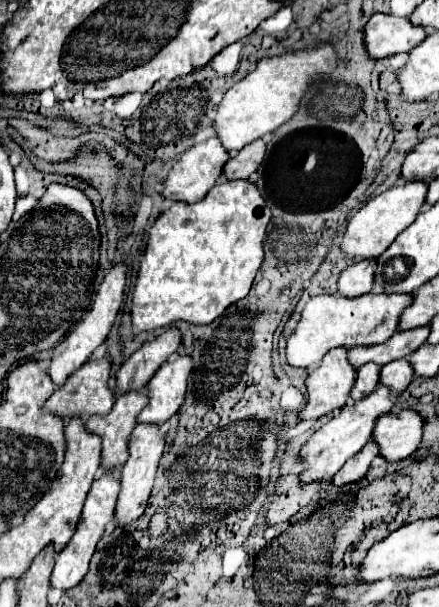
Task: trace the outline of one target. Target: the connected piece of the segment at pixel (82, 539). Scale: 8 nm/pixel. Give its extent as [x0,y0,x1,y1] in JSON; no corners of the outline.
[50,475,120,591]

